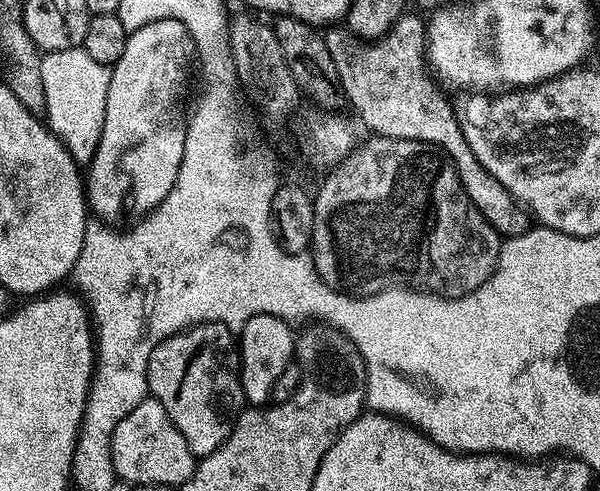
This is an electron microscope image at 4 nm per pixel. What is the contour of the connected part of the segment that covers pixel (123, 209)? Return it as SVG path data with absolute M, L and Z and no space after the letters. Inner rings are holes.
M163 19L162 21L150 21L150 25L142 25L142 29L131 32L126 41L126 49L122 49L122 57L118 57L118 61L112 64L112 76L110 77L110 89L108 90L108 96L106 97L106 105L104 106L104 120L102 121L102 133L100 134L100 140L96 146L95 153L92 154L91 163L86 167L86 198L91 214L100 221L112 221L108 219L117 219L118 222L127 224L129 221L139 221L144 218L148 212L153 211L159 203L168 196L170 189L174 189L174 181L178 177L178 169L182 165L182 153L186 149L186 137L188 136L188 124L186 122L186 107L184 111L184 94L188 91L188 66L191 65L193 59L194 63L194 44L192 41L192 33L186 29L186 25L182 25L182 21L174 21L173 19Z

